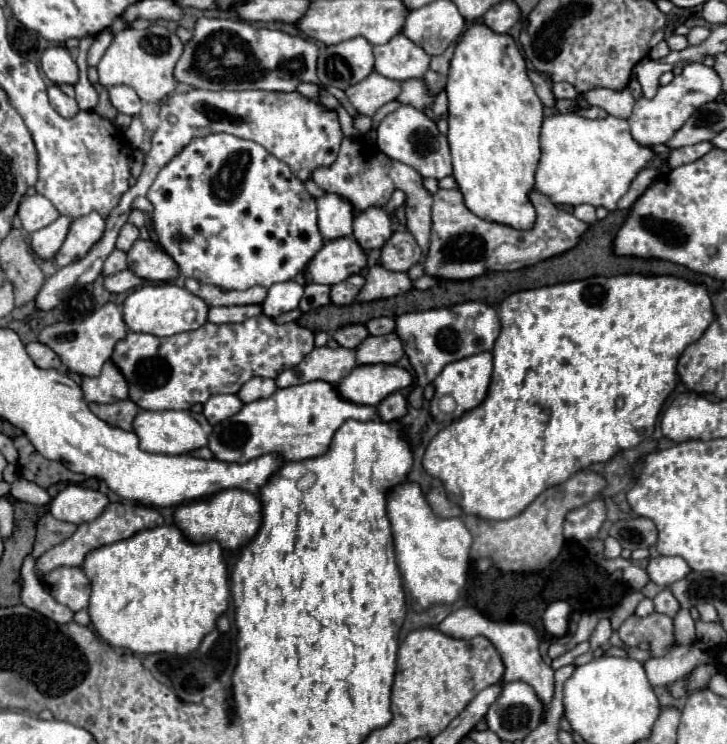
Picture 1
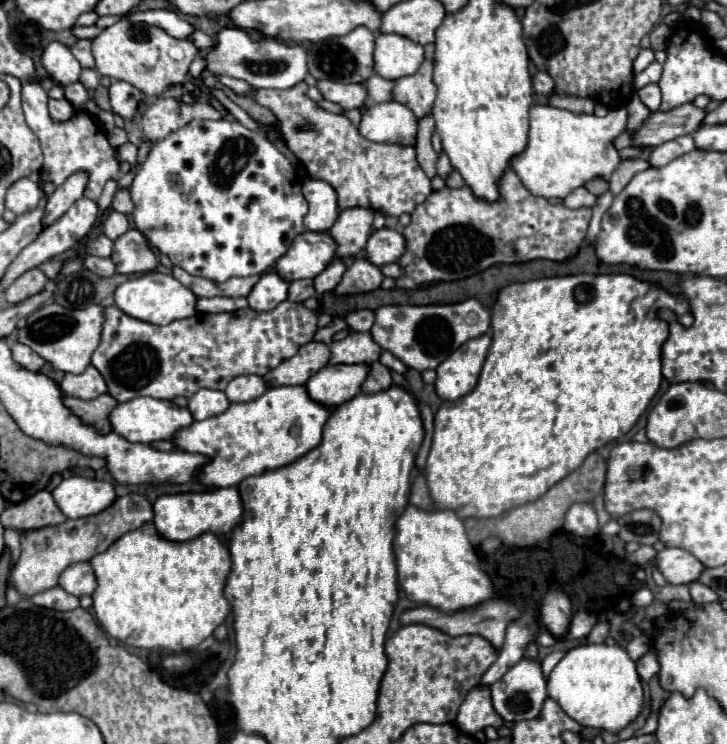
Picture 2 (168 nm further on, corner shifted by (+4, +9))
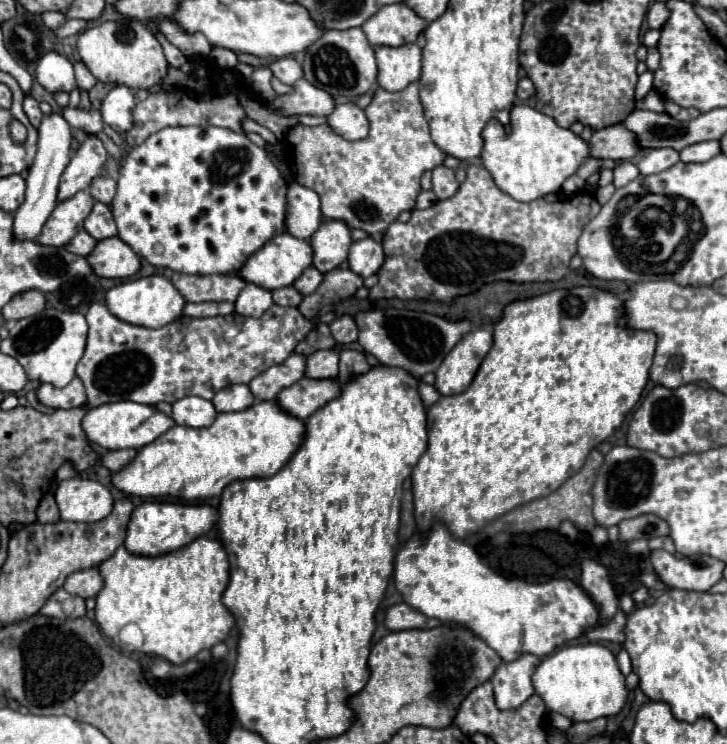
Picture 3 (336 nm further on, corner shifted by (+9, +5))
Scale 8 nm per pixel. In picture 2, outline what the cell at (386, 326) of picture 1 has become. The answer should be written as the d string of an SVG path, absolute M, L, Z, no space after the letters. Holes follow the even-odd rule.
M357 310L357 312L351 312L345 320L347 320L349 328L355 332L369 332L371 326L375 324L375 312L373 310Z

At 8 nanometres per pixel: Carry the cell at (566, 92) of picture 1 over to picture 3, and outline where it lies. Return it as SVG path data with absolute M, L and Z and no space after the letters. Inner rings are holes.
M522 78L522 80L518 82L518 88L516 88L516 100L518 100L518 102L524 102L524 100L530 98L532 94L534 94L534 84L532 84L532 80Z

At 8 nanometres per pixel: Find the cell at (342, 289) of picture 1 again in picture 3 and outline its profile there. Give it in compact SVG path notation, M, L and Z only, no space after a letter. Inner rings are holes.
M306 268L304 272L302 272L302 276L292 284L302 296L306 296L306 294L312 294L316 288L318 288L318 284L320 284L320 280L322 280L322 272L318 272L316 268Z

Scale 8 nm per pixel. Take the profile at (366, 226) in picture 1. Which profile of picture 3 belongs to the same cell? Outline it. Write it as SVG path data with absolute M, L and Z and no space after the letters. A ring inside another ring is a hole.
M324 220L308 242L314 252L312 266L326 274L346 262L348 248L352 246L350 228L340 220Z

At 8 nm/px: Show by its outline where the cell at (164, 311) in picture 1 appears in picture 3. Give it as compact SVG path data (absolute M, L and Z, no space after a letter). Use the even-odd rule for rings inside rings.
M158 274L118 284L114 288L110 288L106 294L106 306L116 318L120 318L128 324L134 324L134 326L144 326L144 328L162 328L162 326L174 322L176 318L182 316L184 304L186 304L184 298L172 286L172 282Z

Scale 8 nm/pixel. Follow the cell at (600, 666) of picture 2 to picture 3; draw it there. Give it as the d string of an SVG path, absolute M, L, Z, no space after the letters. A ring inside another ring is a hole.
M580 642L560 648L558 652L540 660L532 674L534 692L544 700L546 708L568 716L572 722L590 722L600 716L612 716L622 710L628 698L624 676L618 668L616 656L592 642Z

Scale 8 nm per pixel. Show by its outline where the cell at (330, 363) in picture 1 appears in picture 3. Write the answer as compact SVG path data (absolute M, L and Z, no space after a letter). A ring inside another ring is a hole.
M290 354L282 364L270 366L258 374L248 386L256 400L274 400L282 388L292 386L304 376L304 356Z

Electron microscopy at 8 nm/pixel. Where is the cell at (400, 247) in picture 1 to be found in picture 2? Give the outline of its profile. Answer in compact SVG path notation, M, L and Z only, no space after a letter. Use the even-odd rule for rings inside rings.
M381 228L375 230L367 242L367 258L377 264L385 266L391 262L397 262L407 248L407 240L401 232L393 228Z

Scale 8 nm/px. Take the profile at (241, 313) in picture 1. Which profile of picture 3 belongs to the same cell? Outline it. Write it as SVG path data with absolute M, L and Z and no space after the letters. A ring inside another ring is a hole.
M200 302L200 304L186 304L184 316L190 318L210 318L210 316L226 316L234 312L234 304L230 302Z

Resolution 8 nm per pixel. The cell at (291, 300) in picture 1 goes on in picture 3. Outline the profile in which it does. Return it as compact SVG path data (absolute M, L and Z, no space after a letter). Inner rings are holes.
M246 284L244 290L238 294L234 306L236 306L236 314L240 316L260 318L272 306L272 294L256 284Z

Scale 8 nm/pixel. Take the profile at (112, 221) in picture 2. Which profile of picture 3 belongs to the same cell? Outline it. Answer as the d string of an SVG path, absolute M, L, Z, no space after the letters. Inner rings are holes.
M96 202L90 216L84 220L84 230L96 240L116 236L116 224L112 220L110 208L106 204L102 204L102 202Z

